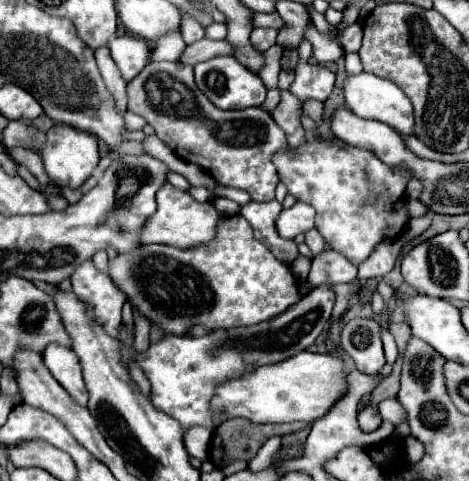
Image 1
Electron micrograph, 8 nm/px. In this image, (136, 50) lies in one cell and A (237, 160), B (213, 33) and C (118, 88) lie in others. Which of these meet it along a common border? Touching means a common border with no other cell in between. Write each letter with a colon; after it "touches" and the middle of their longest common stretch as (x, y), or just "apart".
A: touches (139, 72)
B: apart
C: touches (116, 64)

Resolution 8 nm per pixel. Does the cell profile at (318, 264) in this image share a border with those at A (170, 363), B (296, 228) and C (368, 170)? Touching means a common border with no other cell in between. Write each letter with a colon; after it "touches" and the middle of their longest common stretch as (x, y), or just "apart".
A: touches (323, 283)
B: apart
C: touches (345, 256)

